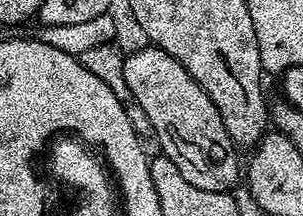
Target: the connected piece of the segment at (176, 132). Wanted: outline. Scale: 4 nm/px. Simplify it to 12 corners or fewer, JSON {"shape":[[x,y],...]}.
{"shape":[[163,48],[125,57],[161,155],[200,190],[240,180],[208,94]]}

